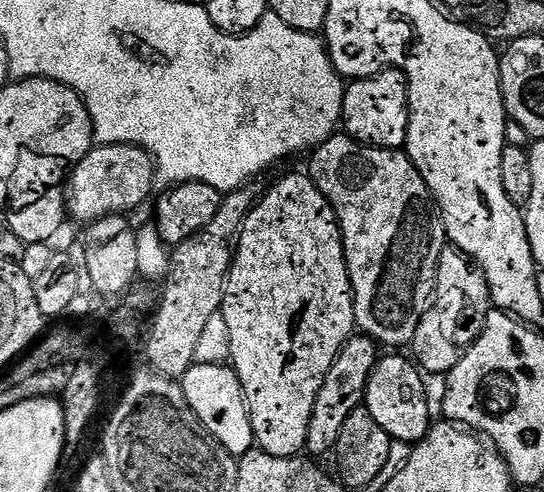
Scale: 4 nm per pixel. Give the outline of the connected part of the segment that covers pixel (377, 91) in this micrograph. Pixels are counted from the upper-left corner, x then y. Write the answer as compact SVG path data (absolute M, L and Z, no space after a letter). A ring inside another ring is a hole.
M382 69L370 77L348 82L341 112L343 129L348 136L377 149L404 150L409 139L409 80L399 69Z

